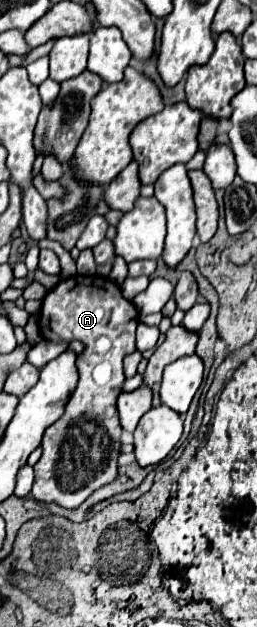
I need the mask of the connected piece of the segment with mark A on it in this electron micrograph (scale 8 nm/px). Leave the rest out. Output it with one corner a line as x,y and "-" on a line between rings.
74,275
60,281
42,303
40,333
48,341
82,341
84,353
76,359
78,387
70,395
64,415
50,425
50,431
42,439
42,457
34,465
36,481
32,495
42,503
58,503
66,509
80,507
86,497
106,483
112,483
118,475
118,451
120,451
120,421
116,411
116,399
124,383
122,359
136,351
138,309
132,301
124,299
120,287
108,277
100,275

